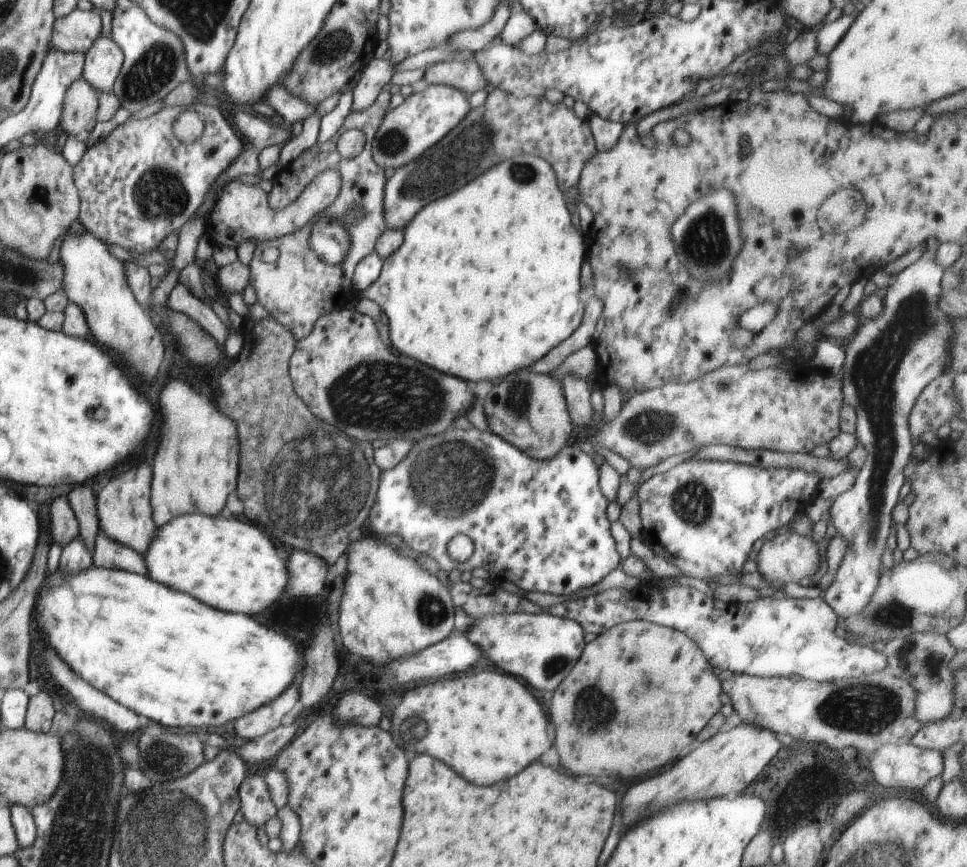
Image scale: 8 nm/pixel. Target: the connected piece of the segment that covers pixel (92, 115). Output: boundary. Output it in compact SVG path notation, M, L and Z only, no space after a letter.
M77 78L66 91L58 126L68 138L86 142L97 123L99 96L87 80Z

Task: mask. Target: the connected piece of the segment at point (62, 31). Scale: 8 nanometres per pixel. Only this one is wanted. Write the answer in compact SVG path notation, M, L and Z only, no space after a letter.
M82 5L68 16L55 19L50 49L85 54L101 32L102 23L98 10Z

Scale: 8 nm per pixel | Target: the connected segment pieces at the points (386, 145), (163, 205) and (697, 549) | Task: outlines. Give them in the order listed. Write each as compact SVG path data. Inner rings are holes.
M429 85L422 92L412 93L382 119L371 148L374 162L384 170L406 166L448 135L471 110L469 96L450 85Z
M202 103L188 107L162 107L157 113L138 120L128 119L108 133L108 136L86 149L82 160L73 166L74 184L79 192L78 220L96 238L108 244L118 244L131 253L146 253L158 248L160 242L188 222L205 201L212 185L243 151L242 140L230 126L220 109ZM186 109L198 111L205 122L202 136L191 143L176 138L173 122Z
M691 457L666 472L643 482L637 495L643 524L641 539L656 556L678 566L684 575L708 580L718 576L738 576L756 540L768 532L788 525L794 515L818 497L820 479L798 469L767 469L730 461L711 461Z

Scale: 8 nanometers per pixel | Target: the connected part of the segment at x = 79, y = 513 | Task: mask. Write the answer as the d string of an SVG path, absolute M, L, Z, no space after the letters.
M82 484L82 486L76 486L66 497L78 519L80 538L93 552L95 538L101 528L97 511L97 495L92 492L88 484Z

